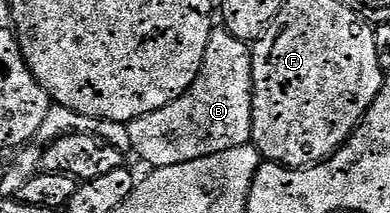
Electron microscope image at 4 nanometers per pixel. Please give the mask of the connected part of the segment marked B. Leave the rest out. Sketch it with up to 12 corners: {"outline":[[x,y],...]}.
{"outline":[[214,28],[191,88],[128,123],[153,168],[250,145],[250,43]]}

